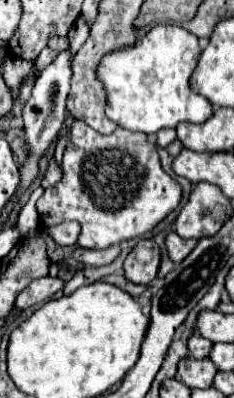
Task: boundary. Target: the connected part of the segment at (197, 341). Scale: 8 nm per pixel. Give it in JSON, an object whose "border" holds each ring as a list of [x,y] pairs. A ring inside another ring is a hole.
{"border":[[[193,335],[193,337],[189,337],[187,347],[189,347],[189,355],[191,355],[191,357],[195,357],[195,359],[203,359],[203,357],[209,355],[213,343],[211,343],[209,339],[203,339],[201,335]]]}

